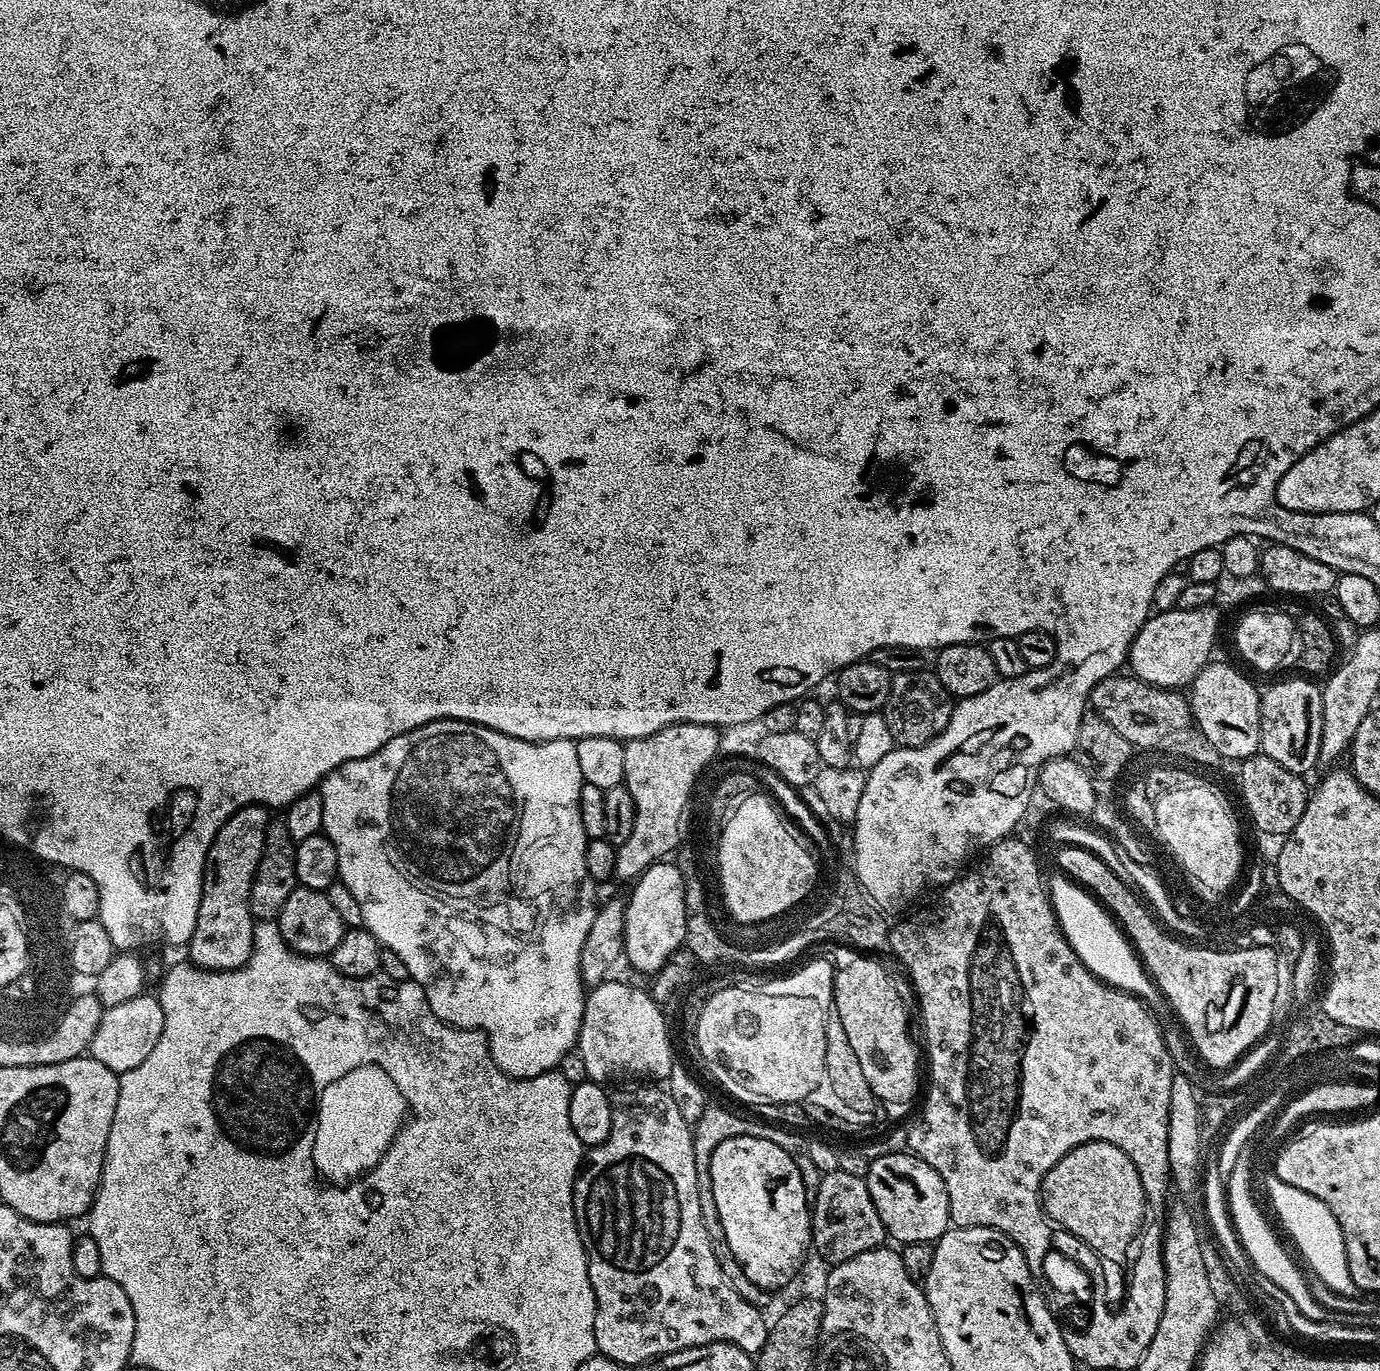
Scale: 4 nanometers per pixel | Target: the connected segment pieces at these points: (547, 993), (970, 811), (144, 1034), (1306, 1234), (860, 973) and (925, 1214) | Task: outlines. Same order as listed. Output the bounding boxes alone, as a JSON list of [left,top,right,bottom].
[[318,720,598,1080],[854,657,1092,914],[88,995,162,1074],[1264,1172,1360,1296],[830,946,920,1105],[867,1150,948,1245]]

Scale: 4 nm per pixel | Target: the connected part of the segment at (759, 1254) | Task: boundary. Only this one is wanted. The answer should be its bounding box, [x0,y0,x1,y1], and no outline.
[710,1137,812,1289]

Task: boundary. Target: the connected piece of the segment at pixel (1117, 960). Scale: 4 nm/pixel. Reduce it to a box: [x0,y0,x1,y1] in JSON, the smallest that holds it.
[1048,874,1159,1004]

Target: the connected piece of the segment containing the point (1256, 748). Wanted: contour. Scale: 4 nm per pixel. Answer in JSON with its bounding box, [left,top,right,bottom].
[1190,662,1261,762]

